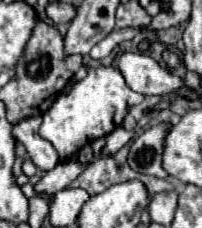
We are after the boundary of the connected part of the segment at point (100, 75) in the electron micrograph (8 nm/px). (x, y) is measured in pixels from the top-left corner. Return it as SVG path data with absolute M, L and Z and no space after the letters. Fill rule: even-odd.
M97 66L89 70L87 78L77 82L67 96L61 94L53 102L53 106L43 114L43 124L39 128L39 134L55 146L61 162L67 162L69 156L79 152L83 146L91 144L101 136L107 136L109 132L113 132L113 128L121 126L127 108L141 104L143 100L145 96L133 92L125 84L125 78L121 76L121 72L117 72L117 68Z

